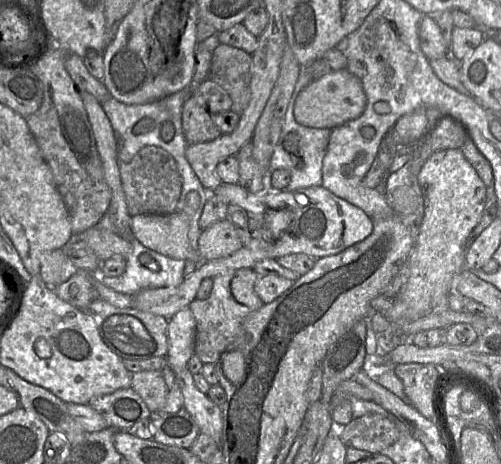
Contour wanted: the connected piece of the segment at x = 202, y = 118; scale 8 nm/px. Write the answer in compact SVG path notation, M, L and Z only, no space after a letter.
M195 95L185 101L182 108L182 128L189 144L209 142L222 134L212 116L197 101Z

